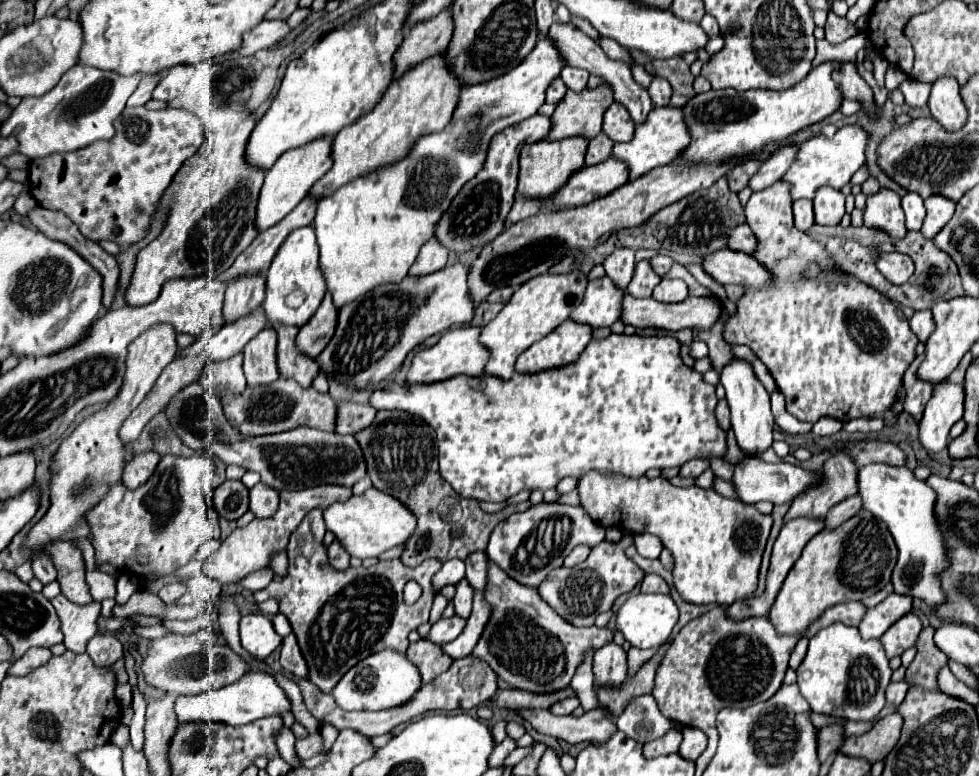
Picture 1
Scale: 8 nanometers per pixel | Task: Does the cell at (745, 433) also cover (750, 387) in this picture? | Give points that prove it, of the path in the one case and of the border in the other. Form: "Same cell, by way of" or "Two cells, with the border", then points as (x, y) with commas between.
Same cell, by way of (747, 410)

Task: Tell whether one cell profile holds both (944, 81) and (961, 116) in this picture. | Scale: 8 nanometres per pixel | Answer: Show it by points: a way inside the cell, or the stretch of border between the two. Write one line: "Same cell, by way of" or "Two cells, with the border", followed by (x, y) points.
Same cell, by way of (952, 99)

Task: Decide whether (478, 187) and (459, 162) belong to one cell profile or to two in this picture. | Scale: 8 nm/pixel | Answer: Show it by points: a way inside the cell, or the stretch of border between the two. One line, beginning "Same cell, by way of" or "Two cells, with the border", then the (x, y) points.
Two cells, with the border (438, 224), (443, 214), (451, 207), (453, 200), (459, 195), (459, 192), (462, 192), (463, 186), (482, 171), (484, 163), (486, 163), (488, 149)

